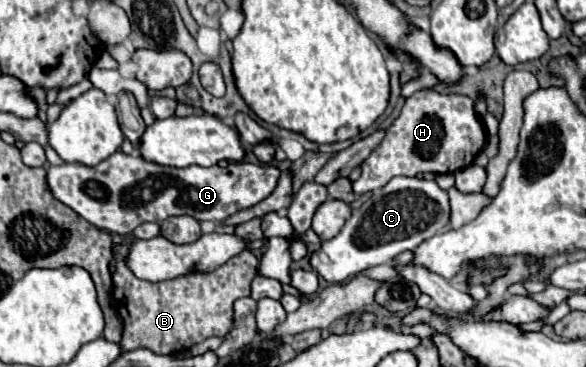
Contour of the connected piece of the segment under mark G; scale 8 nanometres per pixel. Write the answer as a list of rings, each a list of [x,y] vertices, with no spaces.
[[[121,149],[114,152],[110,158],[102,160],[96,166],[84,166],[80,162],[52,166],[48,170],[48,184],[54,196],[70,206],[74,212],[78,212],[84,220],[88,220],[92,226],[106,228],[110,232],[116,232],[120,236],[130,234],[136,226],[144,222],[162,222],[168,216],[176,214],[188,214],[196,220],[210,220],[210,222],[222,222],[230,218],[232,214],[250,208],[258,202],[262,202],[270,192],[276,188],[280,178],[280,168],[272,164],[250,164],[250,162],[230,162],[228,166],[188,166],[188,168],[168,168],[168,166],[156,166],[154,162],[144,162],[144,158],[124,154]]]

